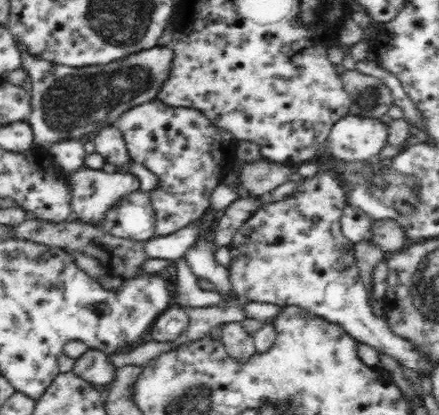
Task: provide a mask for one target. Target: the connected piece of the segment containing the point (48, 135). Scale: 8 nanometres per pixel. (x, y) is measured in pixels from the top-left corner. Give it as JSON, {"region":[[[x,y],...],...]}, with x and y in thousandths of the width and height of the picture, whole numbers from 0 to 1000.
{"region":[[[39,106],[50,125],[48,159],[73,190],[73,260],[62,294],[77,320],[80,354],[109,361],[150,335],[210,330],[228,311],[264,301],[267,284],[303,255],[355,239],[396,140],[387,111],[360,108],[244,157],[173,164],[87,142],[62,130],[52,106]]]}

